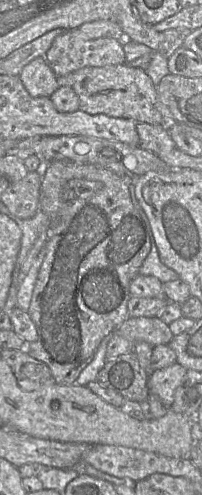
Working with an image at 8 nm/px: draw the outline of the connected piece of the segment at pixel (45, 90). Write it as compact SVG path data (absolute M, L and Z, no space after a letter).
M38 57L28 63L19 78L32 97L50 97L59 87L58 77L44 57Z

